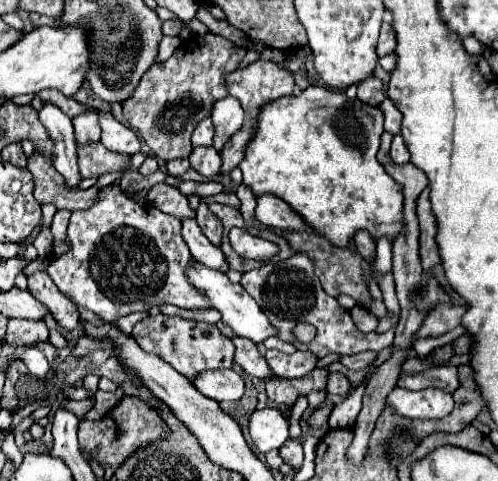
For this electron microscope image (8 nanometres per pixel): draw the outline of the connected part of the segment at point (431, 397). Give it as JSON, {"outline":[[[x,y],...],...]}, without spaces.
{"outline":[[[396,387],[388,395],[388,403],[398,415],[408,419],[442,419],[454,407],[452,395],[436,387],[428,387],[422,391]]]}

